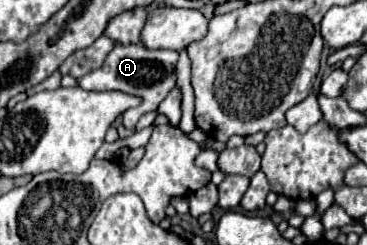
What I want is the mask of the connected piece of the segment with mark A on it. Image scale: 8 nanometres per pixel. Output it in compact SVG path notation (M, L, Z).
M131 43L131 45L115 45L115 49L107 55L103 67L83 75L77 79L79 87L87 91L123 91L127 95L135 95L141 99L139 107L133 107L123 113L123 125L127 129L135 129L137 121L159 107L159 103L167 97L167 93L175 87L175 65L177 65L179 53L169 49L147 49L143 43Z

